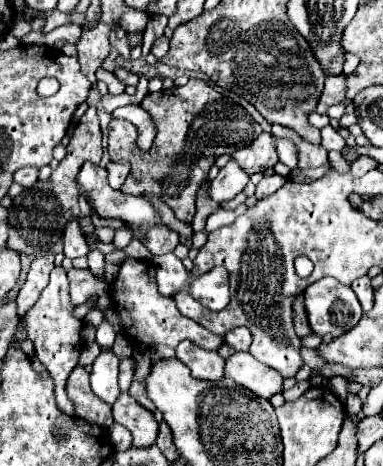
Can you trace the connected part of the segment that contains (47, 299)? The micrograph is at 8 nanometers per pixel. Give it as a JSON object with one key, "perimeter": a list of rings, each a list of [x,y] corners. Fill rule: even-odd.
{"perimeter":[[[57,265],[51,271],[49,285],[41,291],[37,303],[23,317],[25,333],[35,343],[35,355],[47,367],[47,371],[55,383],[57,407],[61,407],[61,411],[69,417],[75,415],[75,407],[73,407],[73,401],[67,397],[65,385],[67,385],[71,371],[79,365],[79,355],[83,351],[83,335],[81,335],[83,333],[83,321],[75,319],[75,315],[73,315],[75,307],[77,305],[71,301],[71,295],[69,295],[67,273],[61,265]]]}

